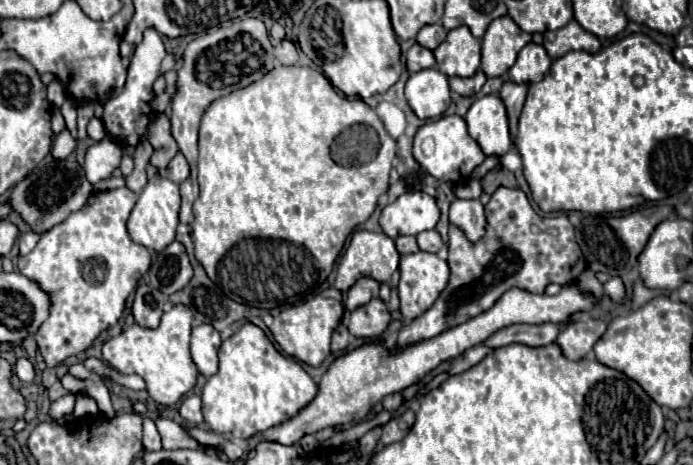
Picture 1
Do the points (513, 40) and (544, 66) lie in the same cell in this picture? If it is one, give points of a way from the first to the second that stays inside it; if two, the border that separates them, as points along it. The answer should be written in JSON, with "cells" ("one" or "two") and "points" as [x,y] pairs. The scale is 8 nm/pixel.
{"cells":"two","points":[[507,76],[508,70],[512,68],[512,66],[516,63],[518,52],[520,52],[520,50],[524,48],[526,44],[529,44],[532,41]]}

